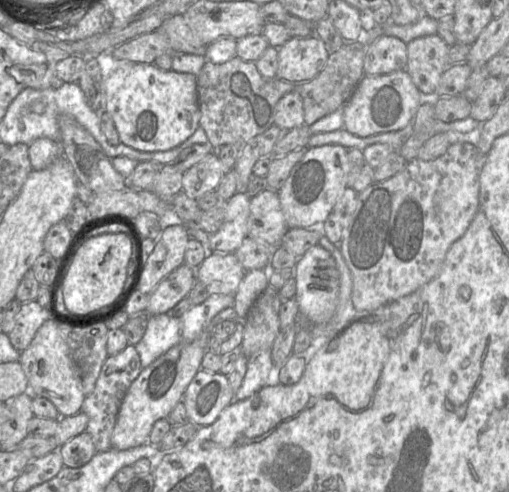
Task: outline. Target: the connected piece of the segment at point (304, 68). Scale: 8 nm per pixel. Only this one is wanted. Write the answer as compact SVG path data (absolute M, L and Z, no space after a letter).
M317 36L291 37L278 48L276 78L307 83L324 68L330 50Z

